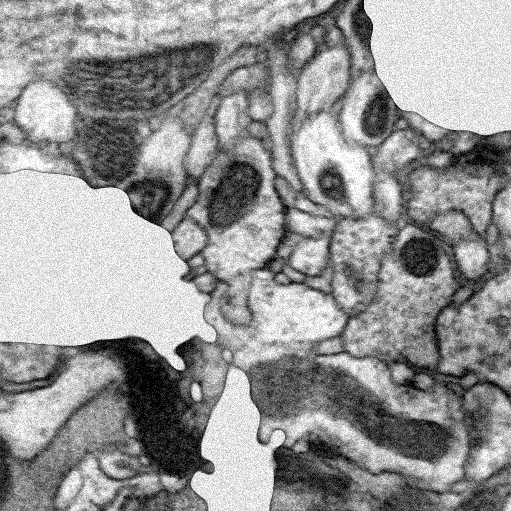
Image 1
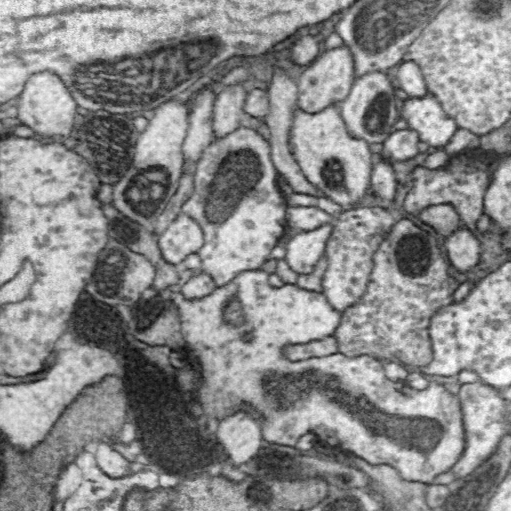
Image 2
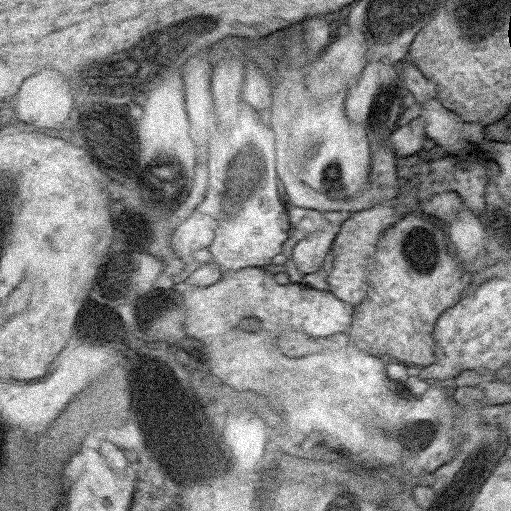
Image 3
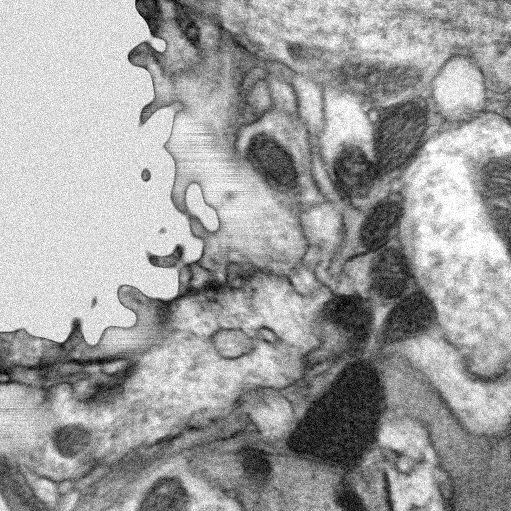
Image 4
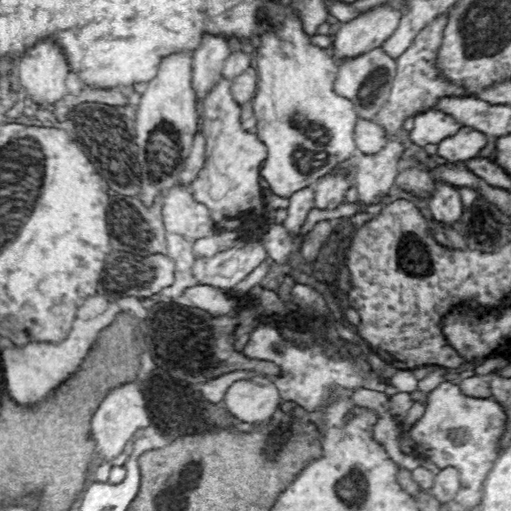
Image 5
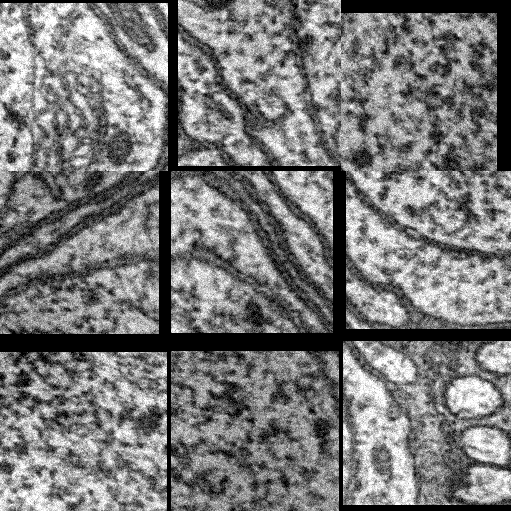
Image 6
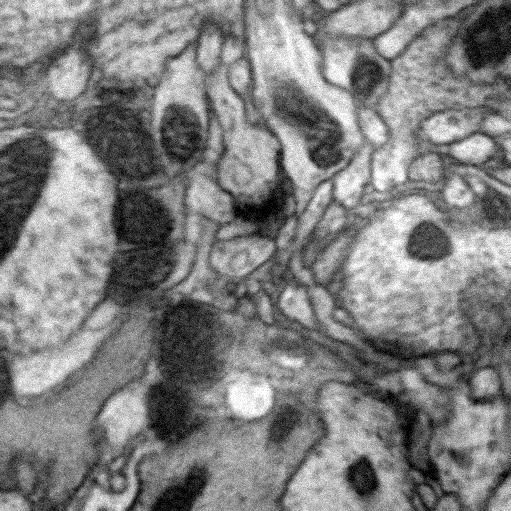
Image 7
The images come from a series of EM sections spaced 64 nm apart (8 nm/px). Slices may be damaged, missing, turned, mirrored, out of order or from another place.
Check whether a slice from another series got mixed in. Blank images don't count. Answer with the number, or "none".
6

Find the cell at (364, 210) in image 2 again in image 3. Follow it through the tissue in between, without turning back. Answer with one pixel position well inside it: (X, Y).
(354, 248)

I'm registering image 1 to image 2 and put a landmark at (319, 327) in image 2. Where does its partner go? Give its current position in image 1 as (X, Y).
(328, 324)

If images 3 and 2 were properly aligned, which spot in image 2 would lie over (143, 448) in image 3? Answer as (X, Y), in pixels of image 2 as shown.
(139, 444)

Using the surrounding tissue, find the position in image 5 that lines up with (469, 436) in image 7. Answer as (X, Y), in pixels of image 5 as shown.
(462, 418)

